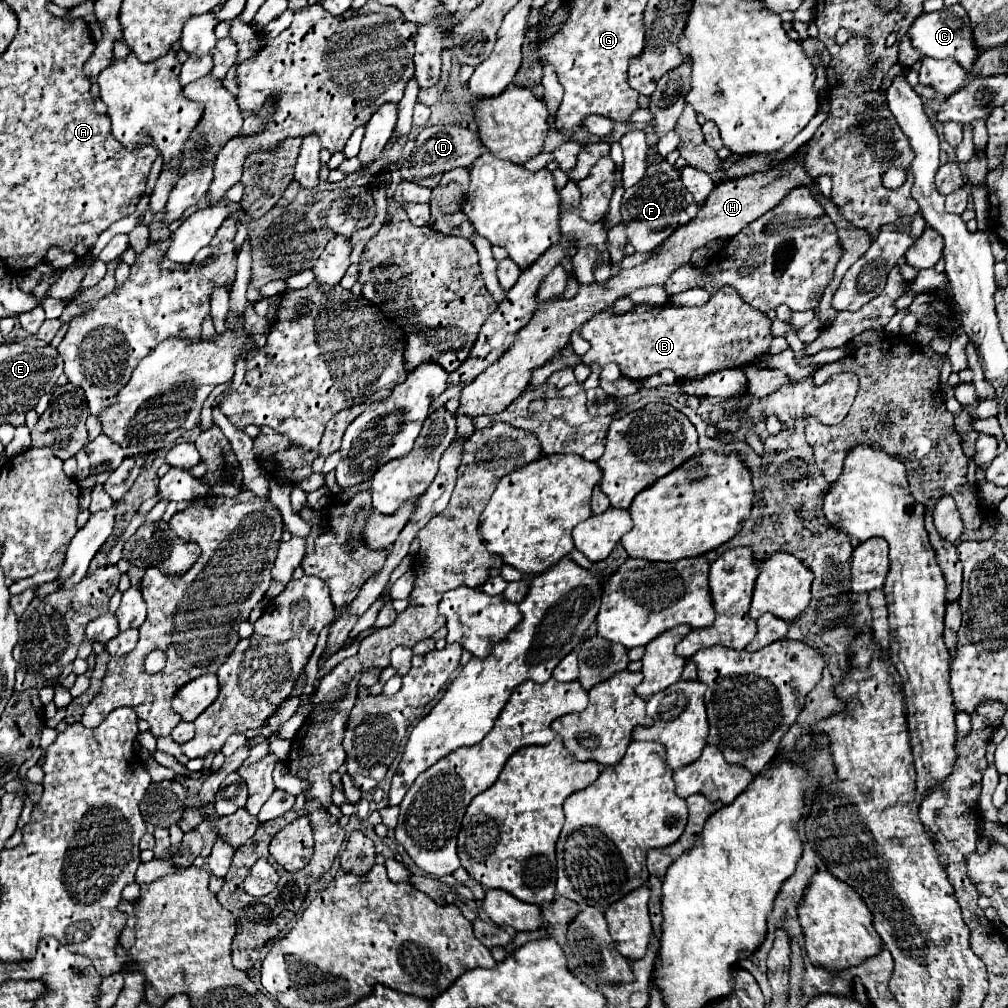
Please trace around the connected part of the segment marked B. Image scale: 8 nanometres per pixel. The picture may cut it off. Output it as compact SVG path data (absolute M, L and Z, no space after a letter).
M723 286L703 306L675 306L665 302L663 306L643 304L639 310L635 306L625 314L603 312L587 320L579 334L591 344L589 352L581 356L585 366L593 368L597 364L603 368L615 362L625 378L637 382L663 368L673 370L679 382L695 382L719 370L743 368L767 354L773 342L767 314L743 302L733 286Z

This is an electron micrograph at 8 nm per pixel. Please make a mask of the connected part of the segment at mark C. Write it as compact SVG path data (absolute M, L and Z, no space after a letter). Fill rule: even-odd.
M953 4L953 6L945 6L937 12L931 12L931 14L921 14L915 24L911 26L909 30L909 36L911 36L911 42L913 46L921 52L921 56L931 56L931 58L939 58L939 60L945 60L945 58L953 58L961 64L963 70L971 72L981 50L977 48L975 44L975 38L973 38L973 28L971 28L971 20L969 20L969 14L965 12L965 8L961 4Z

